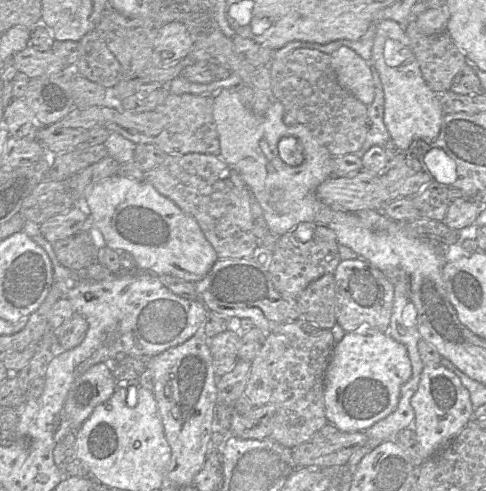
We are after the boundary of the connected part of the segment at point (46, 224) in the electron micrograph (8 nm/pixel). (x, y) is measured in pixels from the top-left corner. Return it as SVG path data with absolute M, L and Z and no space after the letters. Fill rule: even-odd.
M75 205L69 211L41 223L39 230L47 241L54 243L74 236L84 229L89 230L89 225L88 214Z

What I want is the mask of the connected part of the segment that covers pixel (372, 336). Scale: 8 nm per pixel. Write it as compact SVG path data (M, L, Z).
M360 328L335 344L327 367L324 389L328 423L342 432L366 431L397 407L401 387L411 378L407 348L387 333Z

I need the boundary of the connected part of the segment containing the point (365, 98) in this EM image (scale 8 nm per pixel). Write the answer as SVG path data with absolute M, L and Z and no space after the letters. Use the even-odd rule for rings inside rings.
M341 46L331 54L331 64L339 85L369 106L375 97L375 86L368 63L351 48Z

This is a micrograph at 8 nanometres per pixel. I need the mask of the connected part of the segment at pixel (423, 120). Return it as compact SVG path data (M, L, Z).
M389 19L379 22L372 60L384 91L384 123L397 148L406 151L414 140L433 143L439 135L444 113L438 95L423 79L405 28Z

